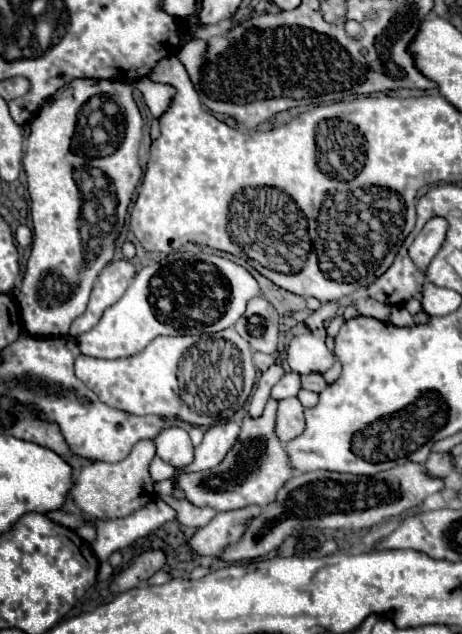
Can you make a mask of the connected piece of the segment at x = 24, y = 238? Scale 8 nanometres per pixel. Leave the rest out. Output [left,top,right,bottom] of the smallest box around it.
[16,224,32,248]

